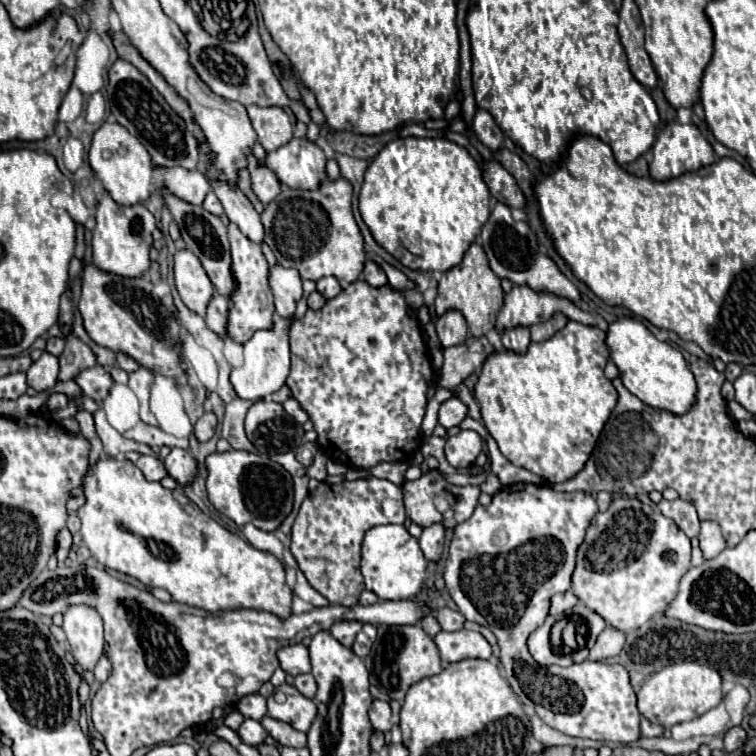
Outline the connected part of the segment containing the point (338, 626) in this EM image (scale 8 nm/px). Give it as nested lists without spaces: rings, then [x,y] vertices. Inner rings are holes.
[[[339,621],[335,623],[335,627],[329,629],[329,633],[345,647],[351,647],[353,641],[355,641],[355,635],[361,631],[361,623],[355,623],[355,621]]]

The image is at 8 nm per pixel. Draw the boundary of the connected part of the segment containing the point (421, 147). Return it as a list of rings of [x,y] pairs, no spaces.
[[[405,137],[387,143],[367,167],[359,193],[359,211],[375,241],[405,267],[419,271],[447,271],[461,263],[465,251],[479,235],[483,223],[489,219],[489,197],[491,195],[483,181],[481,167],[465,147],[459,147],[445,137]]]

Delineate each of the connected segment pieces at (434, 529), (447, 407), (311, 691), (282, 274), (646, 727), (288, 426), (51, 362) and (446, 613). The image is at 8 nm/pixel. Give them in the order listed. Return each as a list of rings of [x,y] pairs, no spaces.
[[[431,525],[423,529],[423,535],[419,539],[421,551],[427,561],[437,563],[443,555],[443,539],[445,539],[445,529],[443,525]]]
[[[451,397],[447,399],[441,409],[439,409],[439,423],[449,429],[449,427],[455,427],[455,425],[461,425],[461,421],[467,417],[467,405],[457,399],[457,397]]]
[[[303,673],[303,675],[297,675],[295,677],[295,687],[299,693],[303,693],[305,697],[313,699],[315,697],[315,691],[317,691],[317,683],[313,679],[311,673]]]
[[[281,265],[271,267],[269,285],[275,295],[275,311],[281,317],[291,317],[295,313],[297,301],[303,297],[301,279],[295,269],[285,269]]]
[[[641,717],[641,735],[643,735],[643,737],[661,737],[663,731],[665,731],[665,729],[663,729],[661,725],[655,725],[655,723],[651,723],[649,719]]]
[[[255,401],[247,411],[245,431],[257,451],[269,457],[295,451],[303,443],[303,425],[275,401]]]
[[[43,351],[43,355],[27,371],[27,385],[33,387],[35,391],[45,391],[57,383],[57,373],[59,373],[57,357]]]
[[[447,607],[437,609],[435,617],[437,617],[443,631],[459,631],[459,629],[463,629],[463,623],[465,623],[465,617],[459,611],[451,611]]]

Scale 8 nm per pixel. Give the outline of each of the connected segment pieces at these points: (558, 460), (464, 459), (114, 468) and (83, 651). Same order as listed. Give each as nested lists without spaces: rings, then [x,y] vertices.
[[[569,321],[567,327],[557,331],[549,341],[531,343],[525,355],[505,349],[489,355],[475,385],[475,399],[481,405],[485,427],[497,441],[501,453],[513,465],[529,469],[551,483],[573,479],[585,467],[601,429],[617,403],[617,391],[603,373],[605,365],[607,347],[603,347],[603,331],[577,321]]]
[[[463,429],[457,435],[447,437],[445,457],[449,465],[455,469],[469,469],[475,463],[481,449],[483,449],[483,439],[479,437],[479,433]]]
[[[113,457],[99,459],[83,475],[85,505],[77,509],[81,519],[81,535],[91,555],[105,567],[137,577],[149,587],[167,589],[175,601],[187,603],[205,611],[229,611],[229,609],[257,609],[273,613],[279,619],[291,615],[293,591],[285,583],[283,563],[275,555],[253,549],[245,539],[223,529],[217,521],[207,517],[199,507],[191,507],[191,513],[173,497],[173,491],[151,483],[129,461],[117,461]]]
[[[75,605],[63,615],[63,631],[75,655],[75,661],[83,671],[93,671],[103,657],[103,621],[91,607]]]

